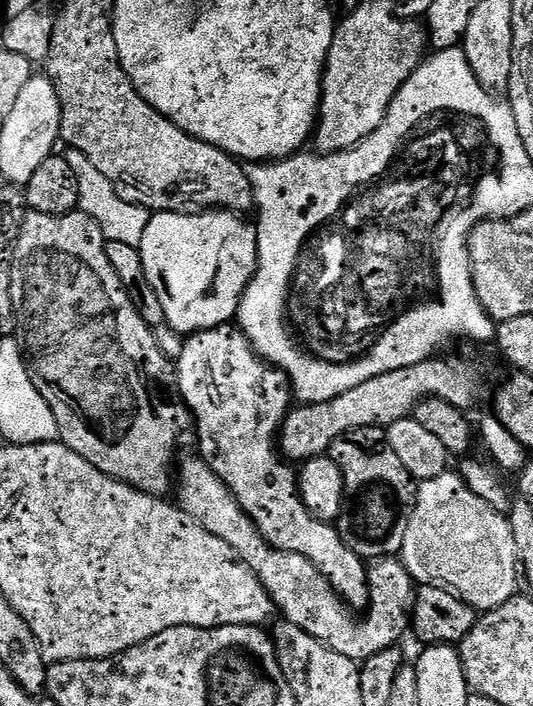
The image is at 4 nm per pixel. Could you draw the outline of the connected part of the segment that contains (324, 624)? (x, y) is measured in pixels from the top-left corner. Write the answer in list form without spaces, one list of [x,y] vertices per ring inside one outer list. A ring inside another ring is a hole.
[[[192,454],[179,461],[178,475],[174,480],[175,503],[202,530],[210,530],[214,538],[222,538],[230,550],[258,578],[258,582],[271,598],[275,611],[280,612],[287,623],[298,626],[310,638],[318,638],[330,650],[342,654],[357,662],[368,660],[374,654],[382,654],[382,650],[395,648],[401,642],[404,631],[407,633],[412,618],[412,602],[416,599],[417,585],[403,563],[396,558],[385,558],[375,561],[368,568],[368,607],[365,620],[355,620],[353,609],[347,607],[330,582],[310,562],[310,558],[302,558],[302,554],[294,554],[286,550],[277,550],[262,538],[258,526],[230,494],[228,487],[210,470],[210,466],[199,455]]]

